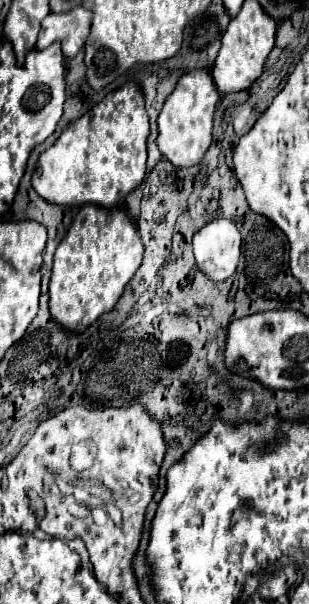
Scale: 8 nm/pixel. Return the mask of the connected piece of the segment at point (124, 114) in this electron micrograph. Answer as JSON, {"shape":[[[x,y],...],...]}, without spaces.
{"shape":[[[126,82],[106,94],[104,100],[84,116],[70,122],[60,138],[40,154],[32,174],[32,186],[44,200],[60,206],[120,206],[128,192],[144,180],[148,134],[142,90],[136,82]]]}

